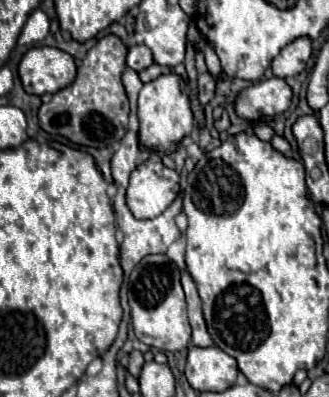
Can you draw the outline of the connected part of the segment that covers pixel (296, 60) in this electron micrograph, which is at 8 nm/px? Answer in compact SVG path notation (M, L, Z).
M301 36L287 44L273 60L271 68L277 78L289 78L297 76L301 70L305 70L307 60L311 58L311 40L307 36Z

